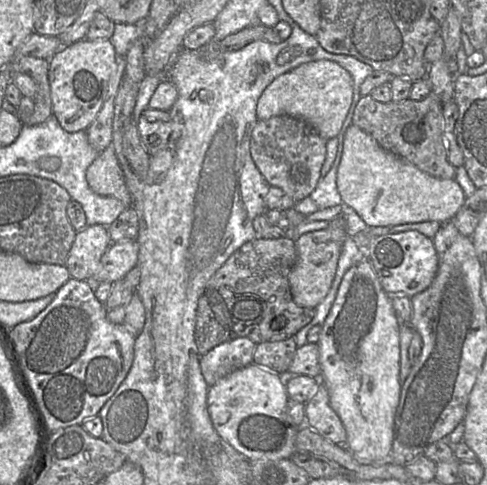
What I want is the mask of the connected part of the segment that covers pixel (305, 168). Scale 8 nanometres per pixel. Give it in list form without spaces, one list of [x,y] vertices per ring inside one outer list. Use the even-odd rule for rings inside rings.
[[[288,116],[258,120],[250,141],[252,159],[270,186],[282,189],[295,203],[309,196],[316,188],[326,157],[326,140],[305,121]]]

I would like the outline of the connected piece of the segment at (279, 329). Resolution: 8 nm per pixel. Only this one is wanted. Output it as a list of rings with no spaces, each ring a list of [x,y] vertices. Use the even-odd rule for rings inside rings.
[[[294,237],[255,238],[237,249],[213,274],[199,297],[194,338],[200,356],[236,338],[249,338],[256,345],[294,337],[314,317],[315,308],[301,307],[292,297],[290,272],[296,262]]]

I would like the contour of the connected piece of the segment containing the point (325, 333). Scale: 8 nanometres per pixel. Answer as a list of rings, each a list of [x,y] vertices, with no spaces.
[[[365,257],[345,273],[331,310],[322,325],[319,341],[320,381],[326,386],[330,405],[337,413],[347,434],[346,448],[362,464],[379,464],[388,460],[392,448],[394,418],[400,401],[401,322],[377,274]]]

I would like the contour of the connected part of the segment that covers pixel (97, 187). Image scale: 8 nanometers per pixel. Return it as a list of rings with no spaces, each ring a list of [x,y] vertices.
[[[112,146],[107,147],[90,164],[86,171],[86,180],[93,192],[117,198],[127,208],[132,206],[131,194]]]

